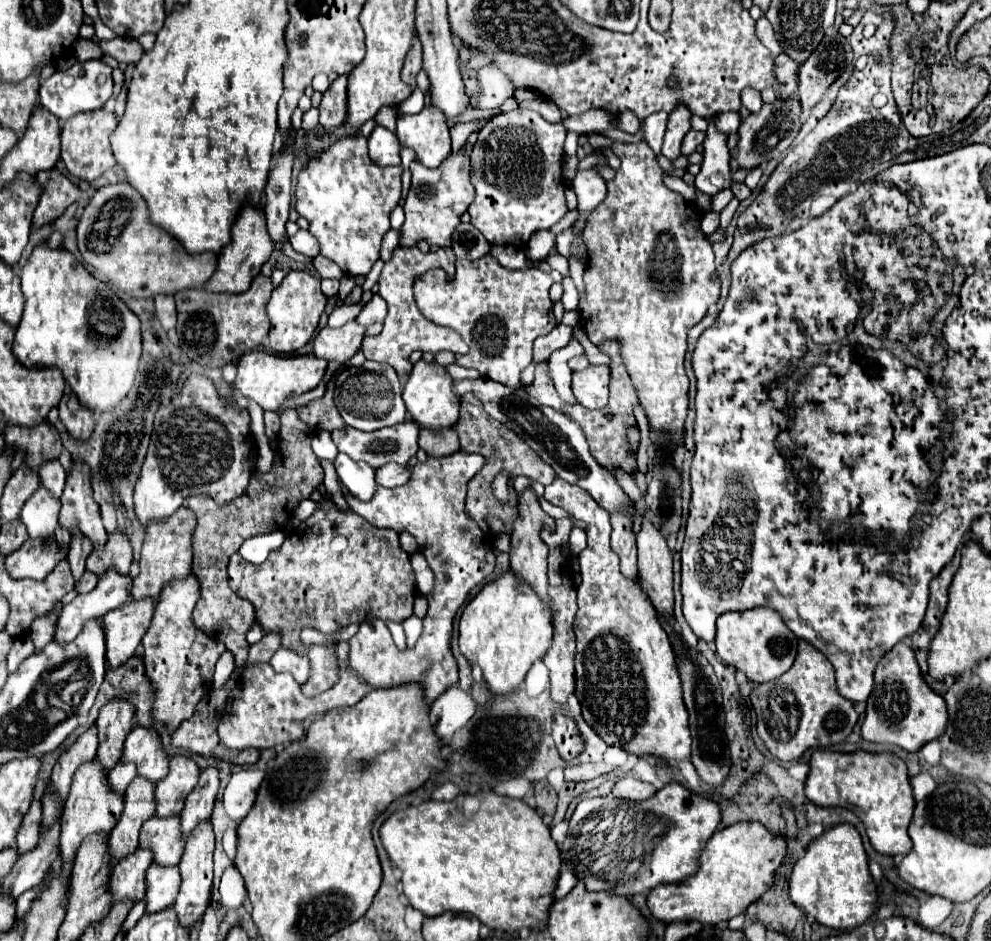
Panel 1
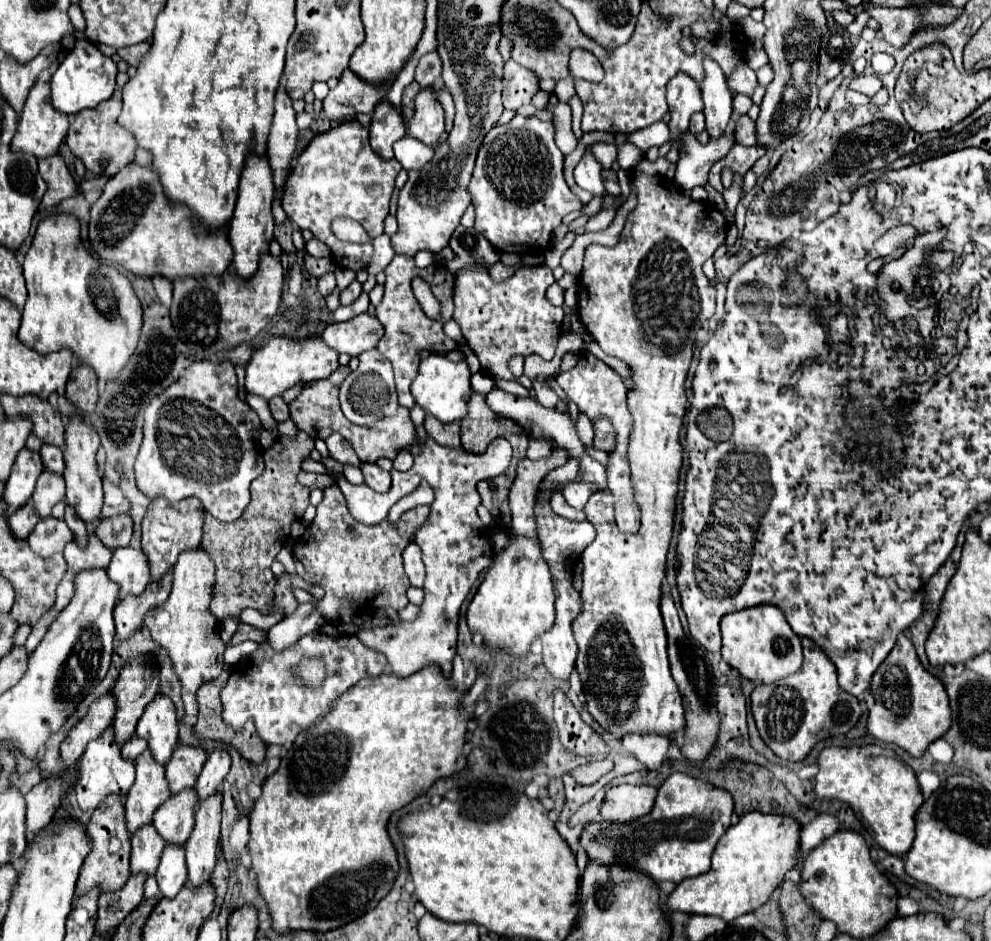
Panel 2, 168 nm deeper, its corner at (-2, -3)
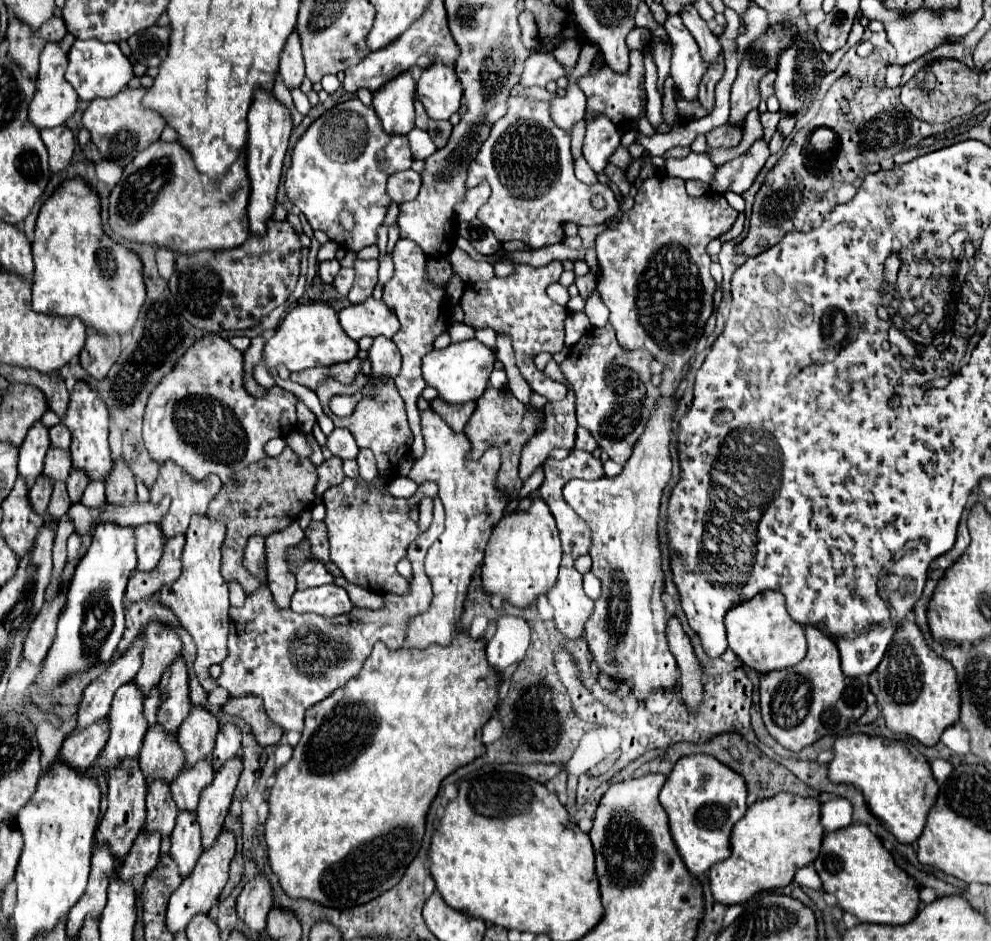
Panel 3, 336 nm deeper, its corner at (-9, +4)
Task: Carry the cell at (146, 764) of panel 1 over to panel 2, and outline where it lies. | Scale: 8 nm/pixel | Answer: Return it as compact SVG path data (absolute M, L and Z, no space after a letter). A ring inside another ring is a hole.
M157 693L155 699L145 707L145 713L137 723L137 735L147 739L149 751L153 753L157 763L165 765L175 751L179 739L177 729L179 721L173 701L167 695Z

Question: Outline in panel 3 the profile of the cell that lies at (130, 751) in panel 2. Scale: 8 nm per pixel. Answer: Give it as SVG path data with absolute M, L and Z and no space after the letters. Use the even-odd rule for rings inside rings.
M152 690L152 694L148 694L148 698L144 700L144 716L148 720L148 726L156 724L156 702L160 698L156 698L156 690Z

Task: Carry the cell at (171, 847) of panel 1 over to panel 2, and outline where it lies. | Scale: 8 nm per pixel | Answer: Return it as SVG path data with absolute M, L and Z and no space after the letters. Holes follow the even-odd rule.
M183 789L177 797L169 797L161 809L153 815L153 825L169 843L185 843L193 831L197 793L193 789Z

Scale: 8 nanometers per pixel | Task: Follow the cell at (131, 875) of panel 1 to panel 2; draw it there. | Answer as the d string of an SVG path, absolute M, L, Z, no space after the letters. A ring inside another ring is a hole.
M143 825L137 835L131 835L133 851L131 851L131 873L147 873L153 875L157 871L161 853L165 849L165 841L153 829L153 825Z

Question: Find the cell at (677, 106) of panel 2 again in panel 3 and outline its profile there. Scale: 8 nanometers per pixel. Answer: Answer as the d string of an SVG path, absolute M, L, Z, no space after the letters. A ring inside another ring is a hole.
M670 14L666 18L664 30L670 36L670 42L674 44L670 76L676 84L678 94L684 100L692 102L698 98L698 86L706 72L704 60L700 58L700 48L696 46L696 40L682 24L682 18L678 14Z

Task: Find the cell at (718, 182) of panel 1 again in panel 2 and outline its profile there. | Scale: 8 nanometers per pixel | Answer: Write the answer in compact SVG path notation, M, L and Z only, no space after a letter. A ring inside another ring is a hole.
M705 57L705 81L701 81L699 91L705 105L707 131L711 137L719 137L725 133L731 119L733 93L727 87L725 73L721 73L721 67L715 61L709 61L709 57Z

